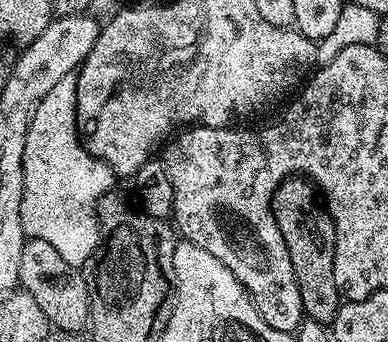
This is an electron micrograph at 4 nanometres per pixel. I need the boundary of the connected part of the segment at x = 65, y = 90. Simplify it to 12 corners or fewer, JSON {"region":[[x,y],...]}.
{"region":[[74,76],[25,135],[21,223],[82,267],[116,174],[83,144]]}

